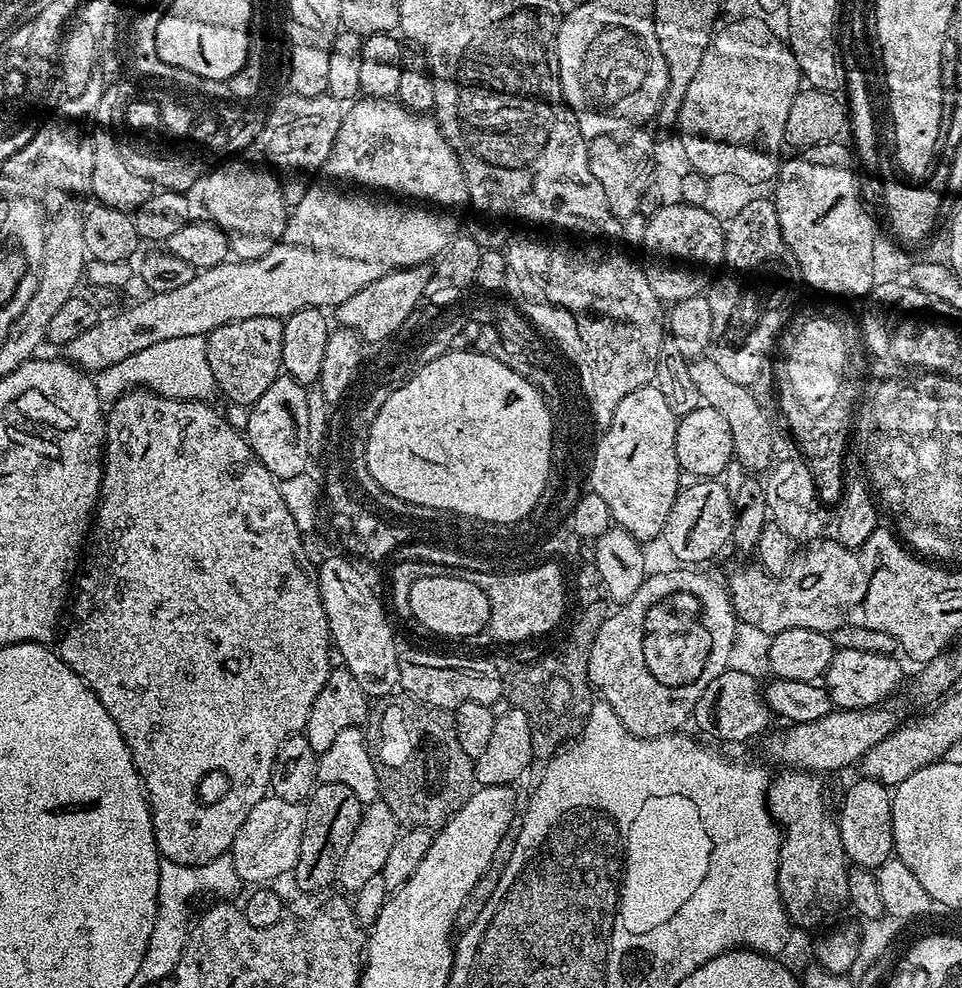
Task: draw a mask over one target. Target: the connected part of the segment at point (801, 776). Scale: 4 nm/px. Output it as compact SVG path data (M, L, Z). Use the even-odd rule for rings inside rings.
M780 770L768 786L768 813L780 825L780 861L778 862L778 890L788 919L797 929L816 928L828 920L840 907L848 904L848 869L850 861L844 853L842 834L837 817L828 809L824 784L815 772Z

